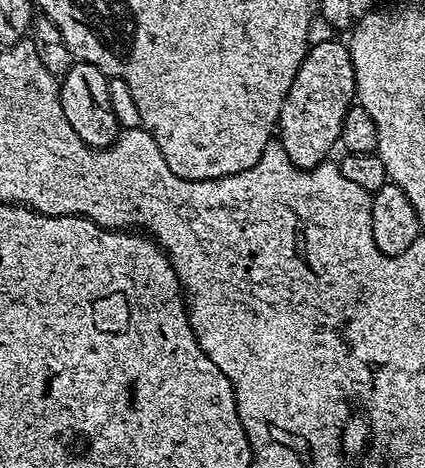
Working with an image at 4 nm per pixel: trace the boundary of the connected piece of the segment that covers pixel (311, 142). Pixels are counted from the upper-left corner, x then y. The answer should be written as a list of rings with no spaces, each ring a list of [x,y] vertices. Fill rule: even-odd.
[[[337,38],[324,41],[323,44],[311,46],[306,52],[304,61],[296,73],[296,81],[292,81],[292,89],[288,89],[288,97],[284,97],[284,109],[280,109],[277,138],[284,153],[288,153],[288,161],[297,167],[312,168],[327,162],[330,150],[339,146],[342,137],[342,126],[348,109],[356,99],[356,77],[352,69],[350,48],[345,42],[338,43]]]

